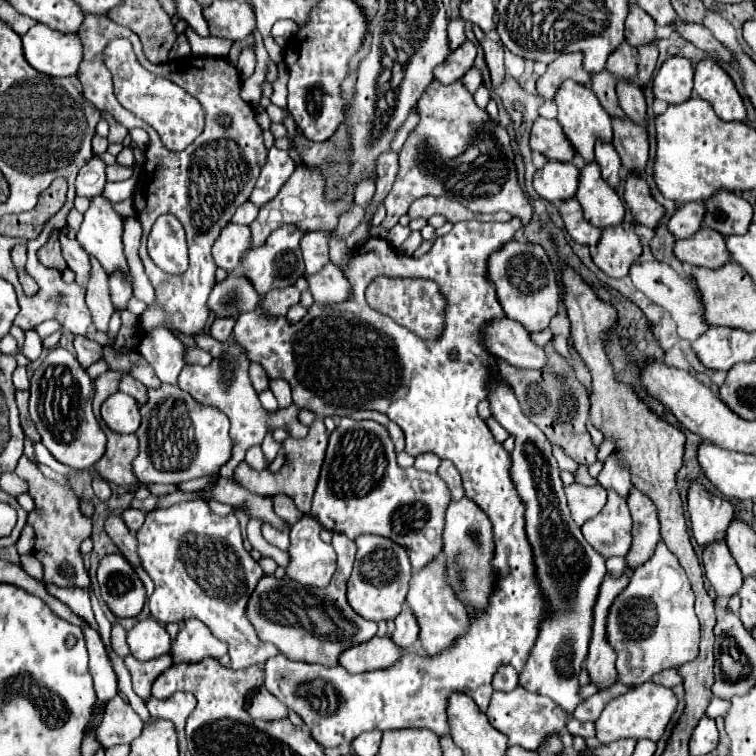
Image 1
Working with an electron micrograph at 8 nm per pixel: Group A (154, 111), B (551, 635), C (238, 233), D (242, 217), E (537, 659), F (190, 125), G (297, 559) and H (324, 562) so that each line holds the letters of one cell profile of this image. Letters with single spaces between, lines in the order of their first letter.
A F
B E
C
D
G H

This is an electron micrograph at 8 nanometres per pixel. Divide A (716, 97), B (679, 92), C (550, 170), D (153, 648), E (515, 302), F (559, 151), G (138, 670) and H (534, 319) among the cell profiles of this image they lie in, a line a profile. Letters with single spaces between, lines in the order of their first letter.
A
B
C
D
E H
F
G

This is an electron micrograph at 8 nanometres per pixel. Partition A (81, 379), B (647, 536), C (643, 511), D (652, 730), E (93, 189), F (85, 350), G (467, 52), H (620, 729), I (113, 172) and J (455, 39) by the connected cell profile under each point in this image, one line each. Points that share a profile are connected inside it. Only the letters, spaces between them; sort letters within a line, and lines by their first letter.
A
B C
D H
E
F
G
I
J

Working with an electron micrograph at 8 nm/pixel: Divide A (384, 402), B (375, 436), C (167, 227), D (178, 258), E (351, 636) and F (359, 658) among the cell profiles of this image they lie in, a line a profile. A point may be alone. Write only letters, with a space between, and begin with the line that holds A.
A
B
C D
E
F

